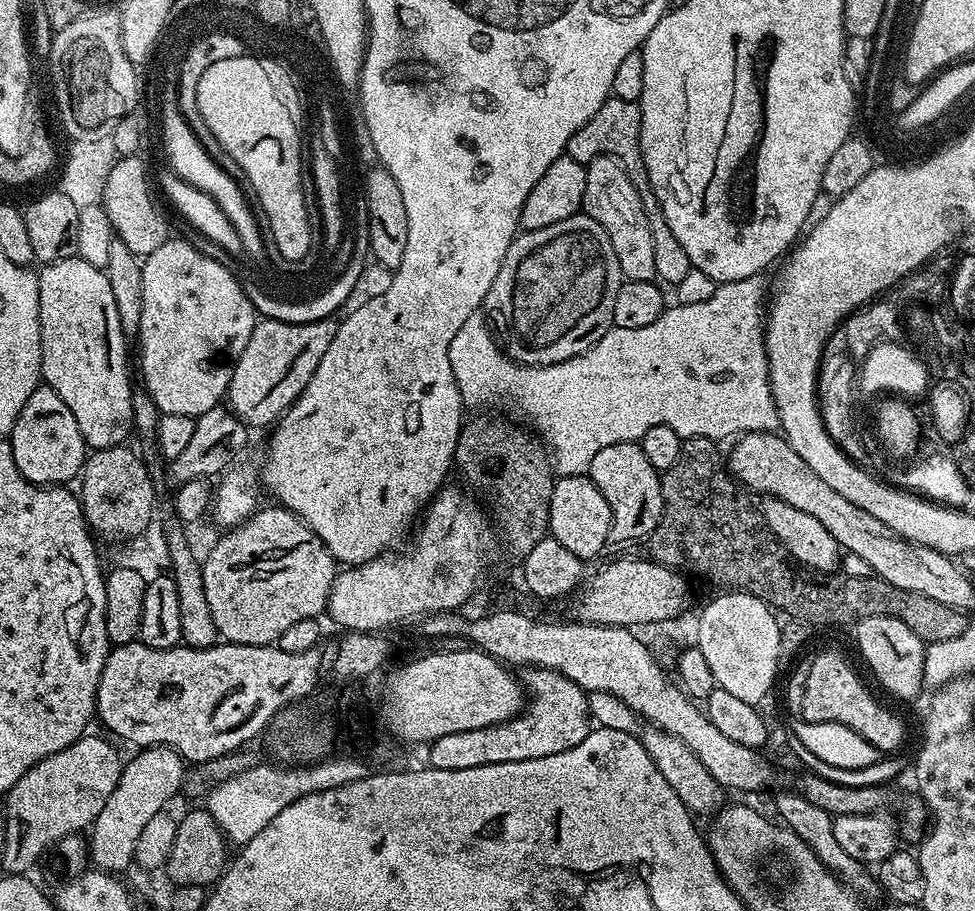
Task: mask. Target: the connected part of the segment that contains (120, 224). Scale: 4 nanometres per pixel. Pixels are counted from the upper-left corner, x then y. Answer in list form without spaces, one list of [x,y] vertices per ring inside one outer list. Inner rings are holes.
[[[139,155],[122,156],[115,161],[108,174],[103,177],[102,203],[112,223],[115,239],[129,247],[136,257],[154,254],[170,238],[168,224],[162,213],[156,209],[156,200],[148,189],[148,172]]]

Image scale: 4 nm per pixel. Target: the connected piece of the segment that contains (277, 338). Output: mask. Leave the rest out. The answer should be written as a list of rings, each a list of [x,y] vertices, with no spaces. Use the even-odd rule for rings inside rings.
[[[257,319],[250,334],[250,342],[232,367],[232,377],[226,393],[227,407],[247,424],[249,429],[267,429],[275,425],[284,411],[306,390],[326,346],[336,333],[337,321],[311,320],[305,324],[291,324],[285,320]],[[268,424],[268,425],[267,425]]]

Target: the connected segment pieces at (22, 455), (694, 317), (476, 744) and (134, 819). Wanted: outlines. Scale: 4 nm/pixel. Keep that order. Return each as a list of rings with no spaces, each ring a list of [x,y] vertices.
[[[41,386],[26,398],[22,414],[14,422],[10,433],[14,450],[14,466],[32,484],[41,486],[64,486],[79,477],[86,459],[86,445],[74,414],[66,407],[66,402],[58,398],[52,388]]]
[[[763,275],[751,276],[738,282],[717,284],[705,300],[692,300],[689,304],[676,304],[665,307],[664,313],[650,326],[642,326],[638,330],[626,330],[613,327],[590,350],[578,354],[574,358],[566,358],[566,362],[558,362],[550,366],[541,364],[517,364],[515,360],[506,355],[485,317],[477,314],[468,316],[462,322],[458,334],[454,334],[454,342],[450,342],[450,366],[454,370],[456,385],[460,391],[460,398],[469,409],[476,410],[479,404],[505,404],[513,417],[519,418],[539,439],[552,461],[552,467],[560,476],[583,476],[590,470],[590,462],[598,455],[598,450],[606,450],[606,446],[615,444],[631,444],[638,442],[654,426],[670,426],[682,438],[689,436],[705,436],[707,440],[723,442],[727,436],[739,437],[745,432],[776,432],[780,427],[776,399],[772,397],[772,384],[768,380],[768,352],[764,348],[764,330],[766,327],[766,292],[764,296]]]
[[[529,667],[522,684],[527,692],[527,700],[520,713],[511,716],[501,724],[491,724],[482,730],[466,730],[458,734],[446,734],[446,738],[438,738],[427,745],[427,763],[438,770],[470,770],[474,766],[494,766],[498,762],[526,762],[530,758],[546,758],[550,754],[562,754],[562,750],[570,750],[586,738],[594,721],[588,714],[588,693],[578,687],[570,678],[549,668]]]
[[[141,748],[135,754],[129,764],[127,761],[121,767],[118,786],[114,786],[114,794],[106,798],[106,806],[102,806],[87,839],[91,863],[101,872],[124,874],[120,872],[133,867],[138,838],[146,822],[165,811],[184,787],[186,762],[173,748]]]

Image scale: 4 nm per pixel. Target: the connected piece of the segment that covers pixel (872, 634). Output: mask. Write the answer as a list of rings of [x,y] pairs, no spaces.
[[[875,616],[862,618],[854,625],[856,644],[860,647],[860,656],[868,663],[872,676],[892,696],[900,700],[912,700],[920,691],[925,691],[924,682],[924,641],[898,618]]]

